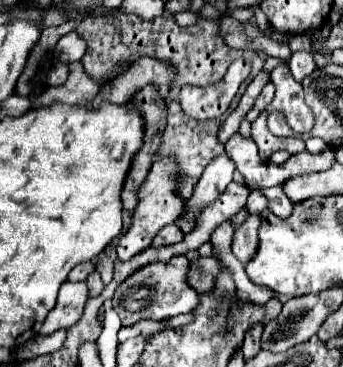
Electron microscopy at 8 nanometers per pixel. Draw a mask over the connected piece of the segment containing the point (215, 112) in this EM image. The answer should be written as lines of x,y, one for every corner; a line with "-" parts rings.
237,59
229,66
227,75
209,87
187,87
179,101
185,115
193,119
219,119
231,105
239,85
251,72
251,63

